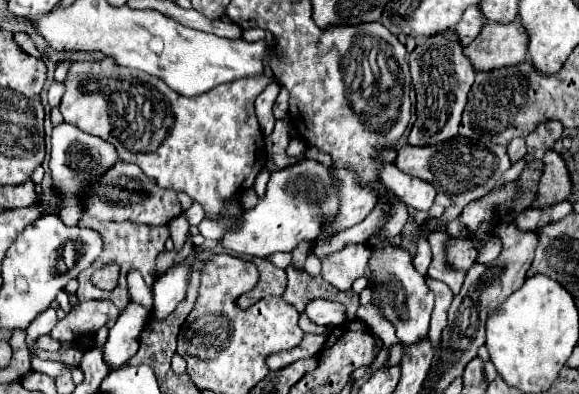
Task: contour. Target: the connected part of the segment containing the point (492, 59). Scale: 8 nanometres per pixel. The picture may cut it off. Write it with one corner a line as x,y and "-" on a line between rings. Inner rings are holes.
485,23
477,39
465,47
475,71
511,67
527,59
527,37
517,23

